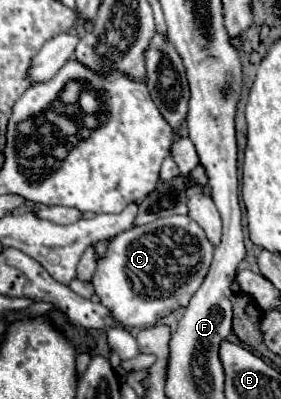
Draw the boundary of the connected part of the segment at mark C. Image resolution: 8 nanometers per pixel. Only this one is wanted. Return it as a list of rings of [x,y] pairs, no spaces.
[[[169,215],[115,235],[107,259],[97,263],[91,283],[101,303],[121,325],[143,327],[185,307],[203,283],[211,259],[213,245],[205,231],[189,215]]]

